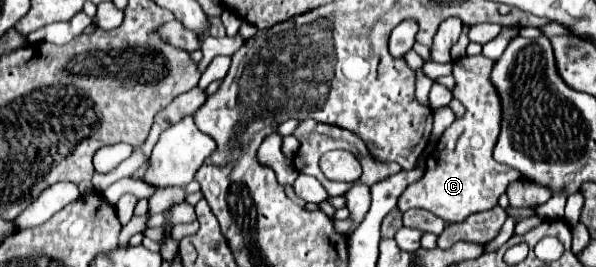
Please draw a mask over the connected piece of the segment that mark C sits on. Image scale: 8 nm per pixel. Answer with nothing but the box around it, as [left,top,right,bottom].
[397,55,523,223]

